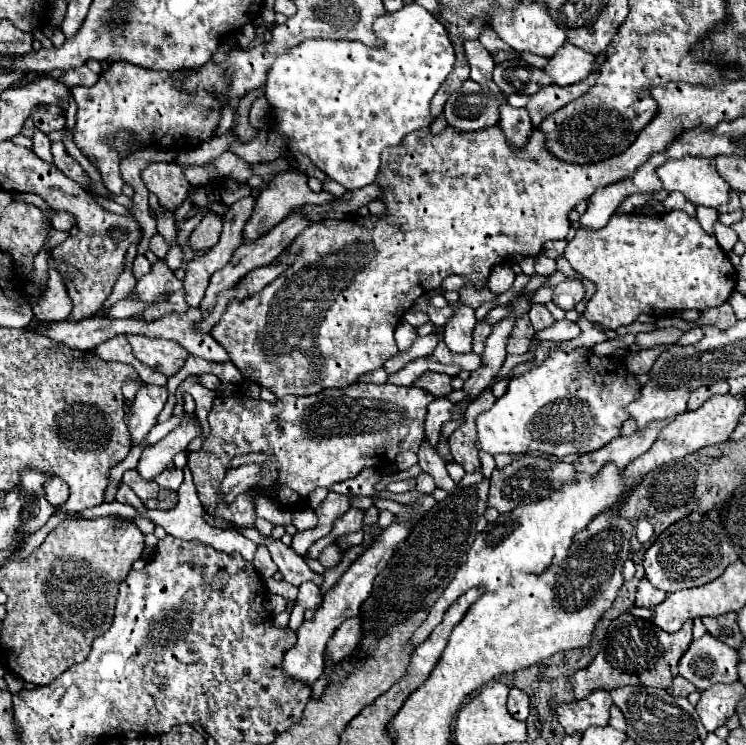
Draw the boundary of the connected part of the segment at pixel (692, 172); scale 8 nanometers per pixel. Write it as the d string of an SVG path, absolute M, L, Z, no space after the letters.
M684 156L656 168L666 192L682 192L694 206L718 208L728 202L730 186L720 178L712 158Z

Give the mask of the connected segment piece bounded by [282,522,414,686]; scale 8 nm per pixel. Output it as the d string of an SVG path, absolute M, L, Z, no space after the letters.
M392 522L392 526L384 528L380 532L380 536L374 540L374 544L370 548L364 550L364 554L360 554L352 566L342 574L342 578L324 594L324 602L322 606L316 610L314 620L308 620L300 626L298 630L298 642L294 648L290 648L284 656L282 662L282 672L294 680L300 680L308 686L312 686L324 672L324 660L322 660L322 648L326 646L326 642L330 640L330 636L334 634L334 630L346 622L348 618L354 618L360 614L360 606L366 600L366 596L370 596L372 592L372 582L374 578L380 574L380 570L388 564L390 556L394 554L394 550L398 548L398 544L410 534L414 522Z

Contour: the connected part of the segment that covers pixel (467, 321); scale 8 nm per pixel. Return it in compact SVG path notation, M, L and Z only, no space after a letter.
M456 304L456 314L444 328L444 342L454 354L464 354L472 350L472 330L476 324L474 310L464 304Z

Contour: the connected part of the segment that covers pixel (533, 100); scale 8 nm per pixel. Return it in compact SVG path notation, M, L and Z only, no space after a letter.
M596 66L590 72L590 76L582 82L576 82L566 88L554 88L554 84L552 84L552 86L542 88L542 92L536 92L534 96L530 96L530 102L526 104L526 112L530 114L532 126L538 126L546 118L546 114L552 114L552 112L560 110L562 106L566 106L568 102L580 98L586 90L590 90L590 86L596 84L598 76L600 76L600 68Z

